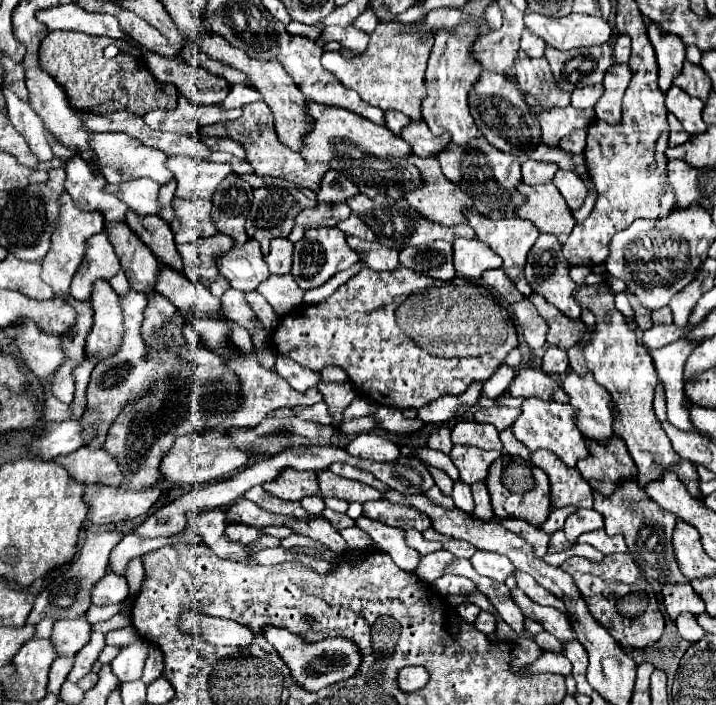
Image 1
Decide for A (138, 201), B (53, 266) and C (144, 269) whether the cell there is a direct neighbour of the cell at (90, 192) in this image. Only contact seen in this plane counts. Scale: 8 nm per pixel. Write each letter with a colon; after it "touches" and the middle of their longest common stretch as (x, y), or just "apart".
A: touches (115, 195)
B: touches (84, 210)
C: touches (115, 220)

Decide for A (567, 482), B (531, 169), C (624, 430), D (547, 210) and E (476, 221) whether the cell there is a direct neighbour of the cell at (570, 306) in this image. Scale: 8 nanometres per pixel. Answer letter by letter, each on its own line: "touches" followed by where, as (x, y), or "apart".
A: apart
B: apart
C: touches (576, 300)
D: touches (553, 235)
E: touches (525, 262)

